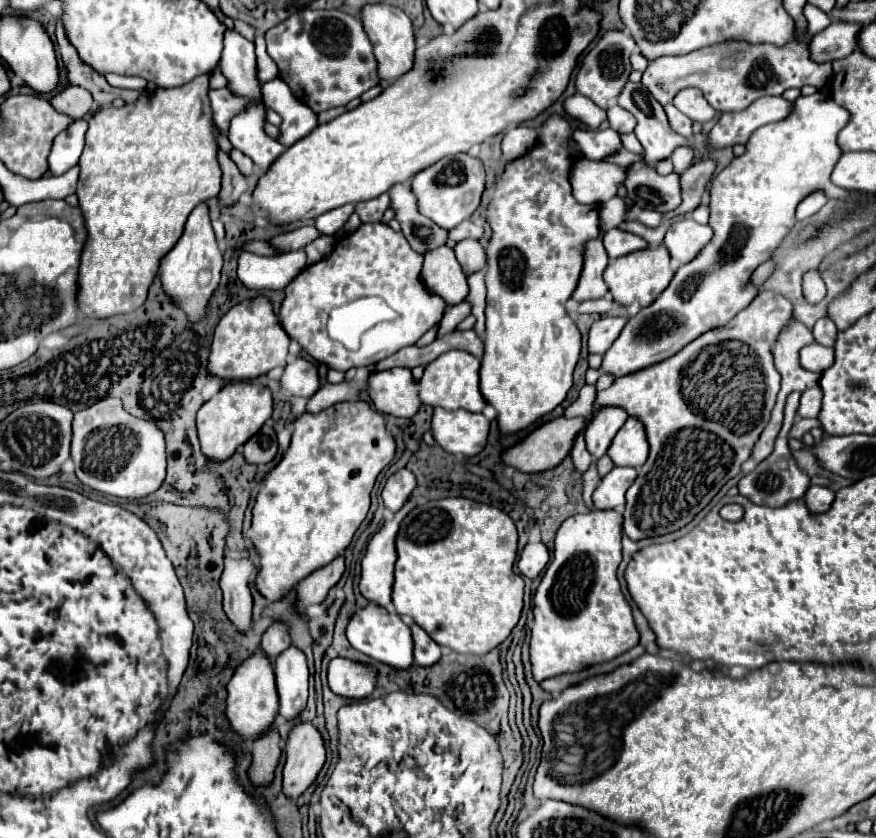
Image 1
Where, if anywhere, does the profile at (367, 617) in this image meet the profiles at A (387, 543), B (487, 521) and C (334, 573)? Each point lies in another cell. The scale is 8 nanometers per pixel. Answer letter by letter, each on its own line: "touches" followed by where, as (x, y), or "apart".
A: touches (377, 603)
B: touches (401, 615)
C: apart

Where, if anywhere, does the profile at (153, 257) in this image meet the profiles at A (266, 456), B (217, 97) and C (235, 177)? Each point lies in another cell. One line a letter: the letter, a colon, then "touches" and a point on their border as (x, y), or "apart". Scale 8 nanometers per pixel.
A: apart
B: touches (210, 107)
C: touches (220, 171)

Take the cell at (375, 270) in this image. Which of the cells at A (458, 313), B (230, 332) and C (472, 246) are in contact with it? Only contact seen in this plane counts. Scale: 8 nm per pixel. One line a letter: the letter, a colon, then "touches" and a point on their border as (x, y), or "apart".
A: touches (443, 315)
B: touches (283, 327)
C: apart

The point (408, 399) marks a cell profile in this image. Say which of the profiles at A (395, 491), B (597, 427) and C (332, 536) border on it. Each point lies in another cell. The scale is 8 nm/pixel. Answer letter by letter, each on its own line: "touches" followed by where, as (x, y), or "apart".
A: apart
B: apart
C: touches (376, 408)

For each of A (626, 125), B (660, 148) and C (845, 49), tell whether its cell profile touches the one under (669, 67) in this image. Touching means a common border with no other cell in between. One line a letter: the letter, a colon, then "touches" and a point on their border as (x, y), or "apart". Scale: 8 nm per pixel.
A: apart
B: touches (652, 94)
C: touches (811, 56)

